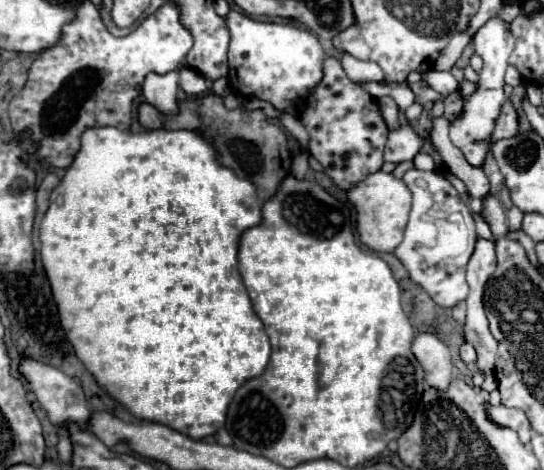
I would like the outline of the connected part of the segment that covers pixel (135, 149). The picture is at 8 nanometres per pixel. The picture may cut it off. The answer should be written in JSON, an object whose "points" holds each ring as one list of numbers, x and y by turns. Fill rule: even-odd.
{"points":[[93,127,81,137,81,149,73,165,65,171,61,183,53,189,49,197,49,209,39,227,41,239,41,261,49,277,55,303,61,315,61,327,69,343,75,349,79,361,93,373,97,383,107,389,119,403,123,403,135,417,169,425,171,429,185,433,193,439,203,439,213,435,227,415,227,407,235,391,247,381,261,375,269,363,271,343,263,329,261,319,257,319,251,299,243,287,241,275,237,271,237,251,243,231,259,225,263,221,261,205,257,199,257,187,233,173,233,169,221,165,217,149,191,129,151,129,141,133,125,133,115,127]]}

